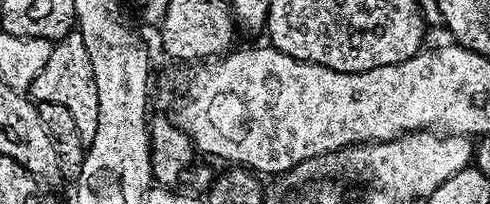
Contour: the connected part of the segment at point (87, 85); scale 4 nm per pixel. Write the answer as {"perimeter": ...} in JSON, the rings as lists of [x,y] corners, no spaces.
{"perimeter":[[[77,32],[52,45],[49,61],[41,68],[37,80],[33,80],[29,94],[36,103],[65,104],[84,144],[91,143],[93,136],[97,136],[97,80],[93,80],[93,64],[89,64],[89,52],[85,52],[85,44]]]}

